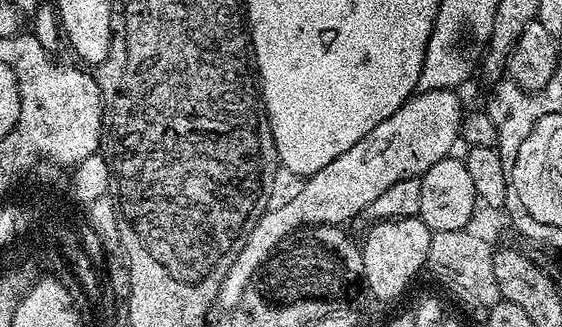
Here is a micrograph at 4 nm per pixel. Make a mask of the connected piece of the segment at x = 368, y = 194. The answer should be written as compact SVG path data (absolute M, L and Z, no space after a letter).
M433 89L419 91L403 103L381 125L361 137L341 157L329 161L325 169L306 176L303 188L282 208L267 210L257 221L237 258L229 267L218 289L216 306L224 311L235 308L245 291L245 286L259 271L268 257L275 253L292 235L312 225L347 225L350 219L362 216L368 205L389 185L397 185L402 179L421 177L437 161L452 154L451 146L461 139L465 106L459 100L458 90Z

